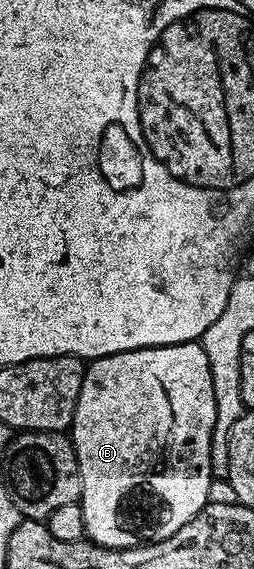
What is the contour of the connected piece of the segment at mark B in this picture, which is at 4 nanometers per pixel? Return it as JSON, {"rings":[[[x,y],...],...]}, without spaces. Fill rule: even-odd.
{"rings":[[[199,341],[183,342],[173,346],[147,346],[141,350],[127,350],[89,361],[84,371],[82,392],[78,392],[78,404],[74,408],[74,420],[70,427],[72,447],[76,450],[78,468],[82,476],[79,504],[82,508],[87,541],[96,542],[106,548],[130,548],[140,546],[143,542],[166,540],[166,536],[174,536],[174,532],[178,532],[182,524],[188,524],[198,512],[202,512],[202,508],[209,503],[208,493],[213,479],[210,468],[210,448],[215,419],[216,405],[214,404],[214,384],[210,380],[210,364]]]}

